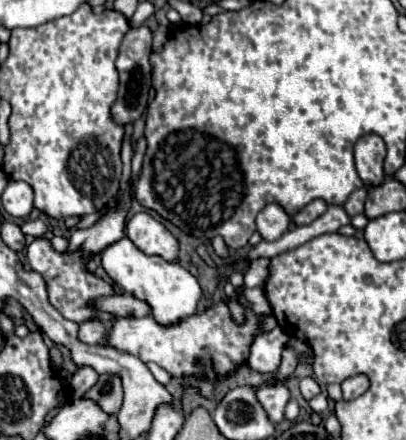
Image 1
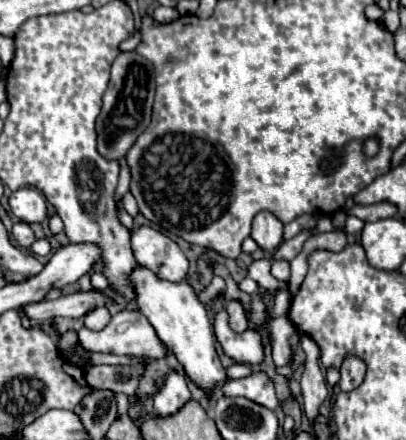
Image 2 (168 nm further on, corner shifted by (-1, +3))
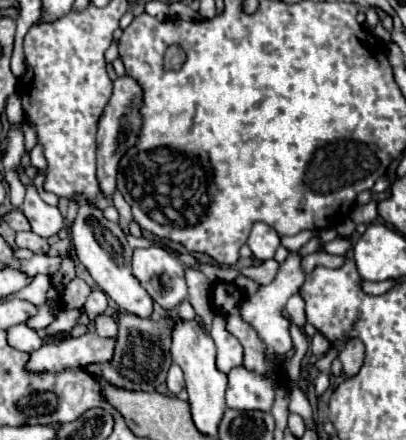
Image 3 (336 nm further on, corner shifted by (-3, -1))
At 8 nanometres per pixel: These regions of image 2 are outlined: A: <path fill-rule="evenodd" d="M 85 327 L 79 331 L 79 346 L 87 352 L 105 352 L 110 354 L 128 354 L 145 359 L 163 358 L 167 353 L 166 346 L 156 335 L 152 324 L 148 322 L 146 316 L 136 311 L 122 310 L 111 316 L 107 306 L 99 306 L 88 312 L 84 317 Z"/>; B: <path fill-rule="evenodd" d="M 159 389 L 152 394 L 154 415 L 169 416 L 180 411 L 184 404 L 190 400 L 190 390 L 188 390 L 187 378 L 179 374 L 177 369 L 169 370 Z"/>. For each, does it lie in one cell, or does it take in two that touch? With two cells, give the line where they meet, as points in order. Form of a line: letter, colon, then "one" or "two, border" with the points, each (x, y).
A: two, border (112, 316), (102, 329), (93, 330), (84, 327)
B: one

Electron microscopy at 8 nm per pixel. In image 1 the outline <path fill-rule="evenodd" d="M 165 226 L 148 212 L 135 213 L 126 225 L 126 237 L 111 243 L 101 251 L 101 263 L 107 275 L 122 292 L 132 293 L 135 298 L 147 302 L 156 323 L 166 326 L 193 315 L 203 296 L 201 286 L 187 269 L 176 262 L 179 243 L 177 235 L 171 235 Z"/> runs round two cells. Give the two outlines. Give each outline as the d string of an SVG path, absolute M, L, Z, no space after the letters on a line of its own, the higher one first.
M148 212L135 213L126 225L126 237L135 243L143 254L160 255L167 262L176 262L178 259L179 243L177 235L171 235L165 226Z
M122 237L119 241L111 243L111 246L101 251L100 257L103 269L116 284L117 289L122 292L132 293L135 298L147 302L148 306L151 307L151 315L155 318L156 323L163 326L178 323L179 320L193 315L198 310L197 305L203 296L201 286L196 277L183 268L180 263L167 262L160 255L143 254L143 251L139 250L135 243L131 242L131 239L127 237Z

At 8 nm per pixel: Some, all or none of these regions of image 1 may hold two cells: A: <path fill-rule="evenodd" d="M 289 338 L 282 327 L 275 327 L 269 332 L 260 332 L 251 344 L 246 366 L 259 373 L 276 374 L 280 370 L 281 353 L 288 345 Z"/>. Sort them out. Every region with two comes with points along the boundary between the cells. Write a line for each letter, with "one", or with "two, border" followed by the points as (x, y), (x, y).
A: one

